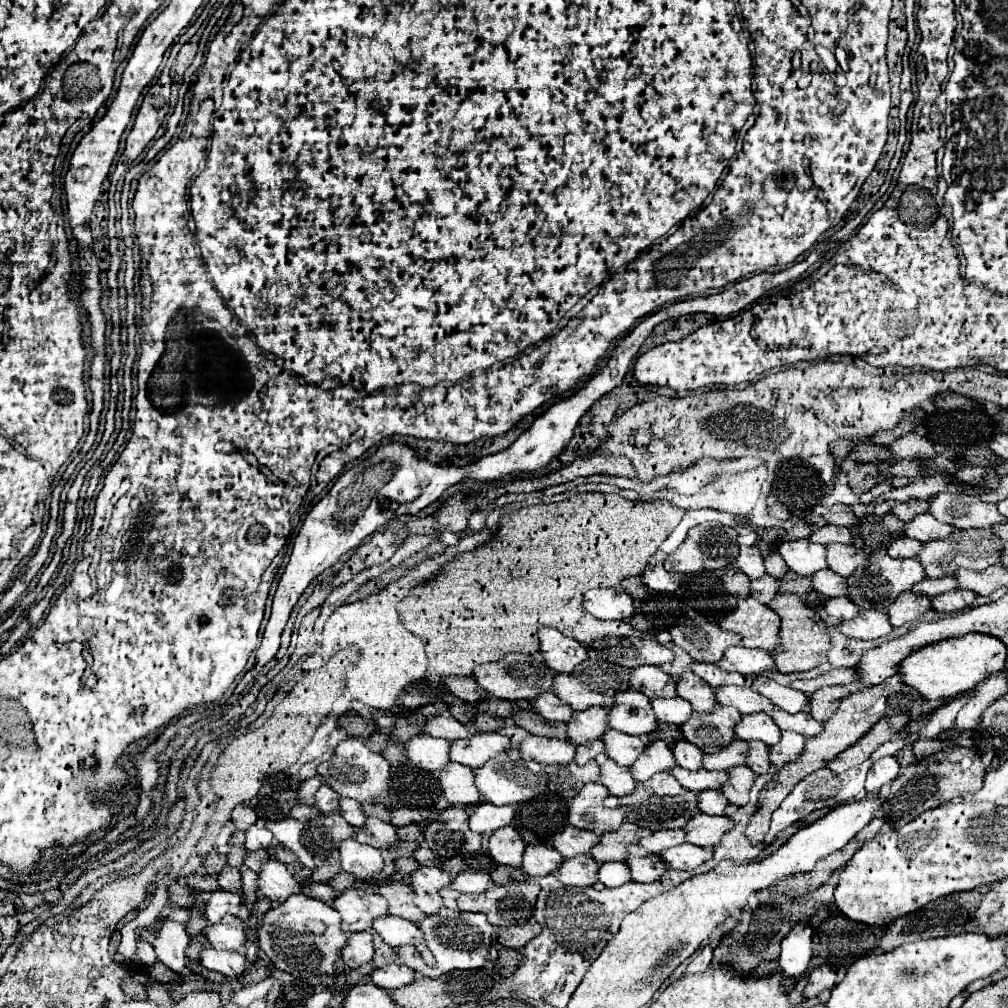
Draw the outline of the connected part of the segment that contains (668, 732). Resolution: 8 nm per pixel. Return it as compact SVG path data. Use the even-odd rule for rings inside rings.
M660 724L658 730L652 734L652 738L656 738L656 740L664 740L664 742L672 748L674 742L684 740L684 734L682 734L682 730L680 730L678 726L666 726L666 724Z

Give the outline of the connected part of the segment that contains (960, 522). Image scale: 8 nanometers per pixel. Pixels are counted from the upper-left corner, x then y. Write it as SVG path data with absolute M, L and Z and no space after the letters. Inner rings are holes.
M942 492L938 496L934 496L934 500L930 502L930 514L934 514L934 518L938 522L950 524L958 530L966 530L966 528L992 528L994 524L1004 524L1006 518L1002 518L1002 514L998 514L996 504L984 502L980 500L980 496L968 496L968 494L958 494L958 492Z

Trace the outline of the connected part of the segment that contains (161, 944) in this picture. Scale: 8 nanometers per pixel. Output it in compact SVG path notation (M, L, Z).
M166 920L160 928L160 932L150 932L148 936L150 944L154 946L156 950L156 956L162 964L166 964L170 970L174 970L176 974L184 974L188 972L188 966L186 966L186 946L190 942L186 930L182 924L178 922L172 922L172 920Z

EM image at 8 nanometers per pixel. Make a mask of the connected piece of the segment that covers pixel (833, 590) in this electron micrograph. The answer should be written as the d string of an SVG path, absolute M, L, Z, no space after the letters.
M820 570L816 576L812 576L812 582L824 596L846 596L846 578L832 570Z

